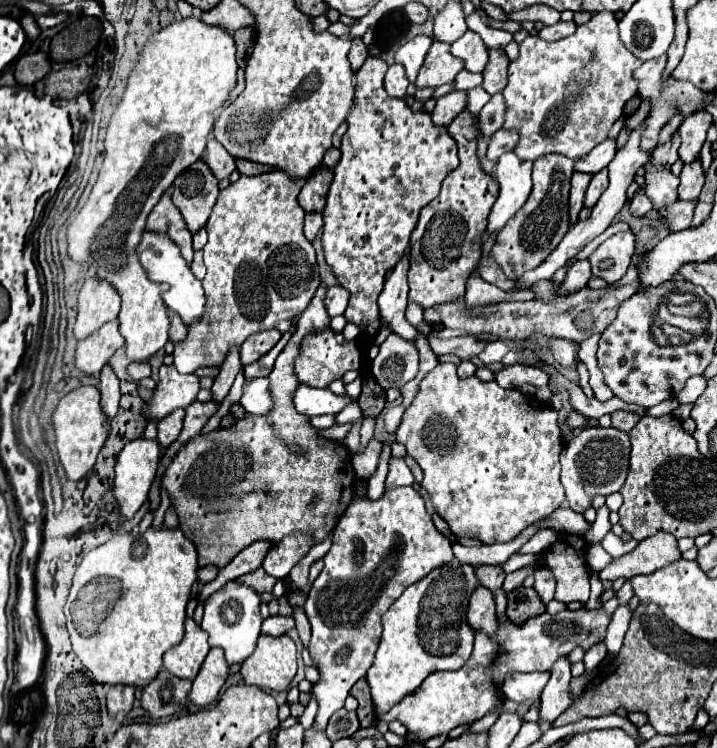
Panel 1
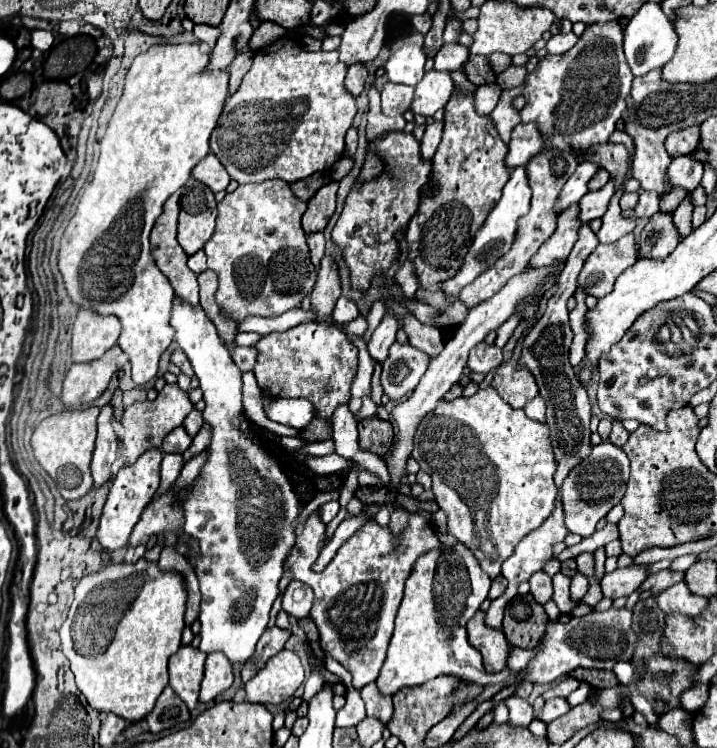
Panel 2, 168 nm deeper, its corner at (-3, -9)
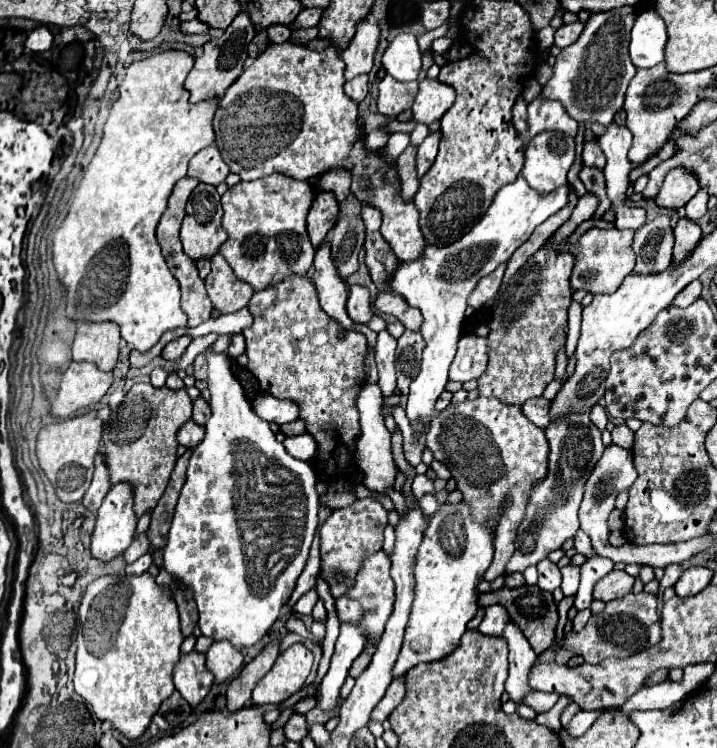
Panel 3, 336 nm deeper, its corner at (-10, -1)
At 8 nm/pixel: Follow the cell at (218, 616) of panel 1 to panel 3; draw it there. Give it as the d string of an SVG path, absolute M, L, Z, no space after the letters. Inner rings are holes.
M209 345L203 355L207 357L211 417L205 423L205 439L193 449L187 481L175 507L163 559L165 569L171 575L181 577L181 581L193 589L201 633L213 641L227 639L233 647L243 649L263 639L279 617L285 595L287 599L291 597L295 581L305 567L319 523L319 495L315 491L317 477L309 463L299 461L285 451L283 443L279 443L269 429L269 423L259 419L251 409L243 387L233 373L233 359L229 353L217 353L213 351L213 345ZM257 481L267 481L267 493L257 489Z

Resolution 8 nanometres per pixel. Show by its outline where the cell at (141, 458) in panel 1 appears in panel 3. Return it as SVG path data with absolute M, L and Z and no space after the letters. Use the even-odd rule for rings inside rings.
M117 483L109 489L97 511L91 553L101 561L111 561L131 545L135 529L137 513L133 511L133 489L129 483Z

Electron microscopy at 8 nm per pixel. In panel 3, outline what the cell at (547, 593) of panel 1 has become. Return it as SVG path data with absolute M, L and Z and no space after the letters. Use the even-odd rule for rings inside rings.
M543 559L539 561L537 565L537 571L539 571L539 587L543 591L555 591L559 585L561 585L561 573L559 573L559 567L555 563L551 563L549 559Z

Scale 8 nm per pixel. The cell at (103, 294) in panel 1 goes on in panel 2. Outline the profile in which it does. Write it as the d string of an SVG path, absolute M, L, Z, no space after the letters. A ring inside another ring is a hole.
M80 309L72 327L72 361L88 363L100 359L112 345L116 345L120 321L116 317L98 317Z

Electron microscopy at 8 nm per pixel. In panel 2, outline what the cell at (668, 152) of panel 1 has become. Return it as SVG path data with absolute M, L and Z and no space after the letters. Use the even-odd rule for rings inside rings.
M692 125L690 129L676 131L666 137L666 151L670 157L688 155L692 153L700 143L700 125Z

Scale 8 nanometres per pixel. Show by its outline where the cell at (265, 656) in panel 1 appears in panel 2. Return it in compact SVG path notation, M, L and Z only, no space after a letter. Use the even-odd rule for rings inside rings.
M280 651L274 655L264 669L252 677L246 689L248 703L262 703L262 705L278 705L294 695L294 691L304 681L304 667L300 657L294 651Z

